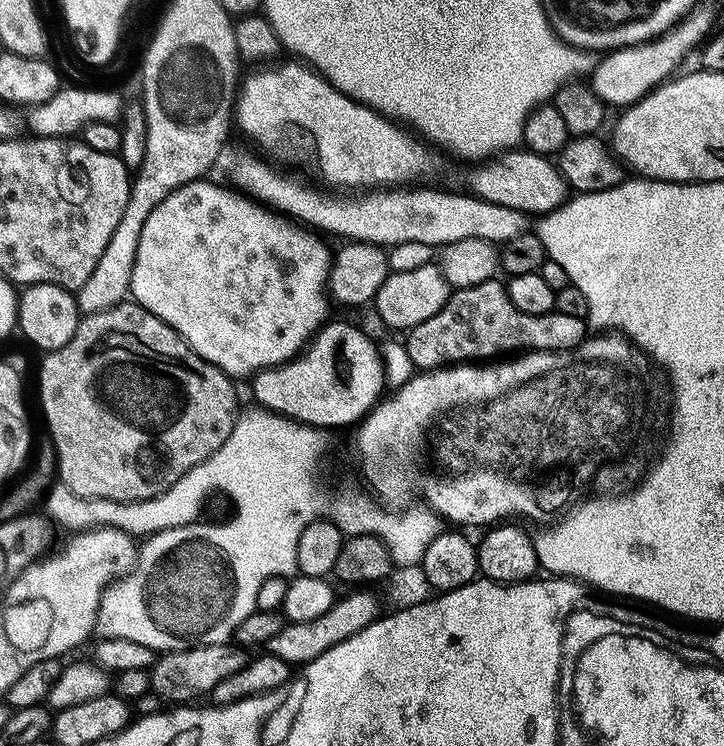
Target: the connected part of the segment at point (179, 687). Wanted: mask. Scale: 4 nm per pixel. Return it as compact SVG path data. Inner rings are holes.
M235 643L200 644L190 650L165 652L157 655L156 662L150 669L150 688L161 700L172 706L184 706L196 702L199 696L207 697L218 686L218 682L238 674L248 665L249 653Z

